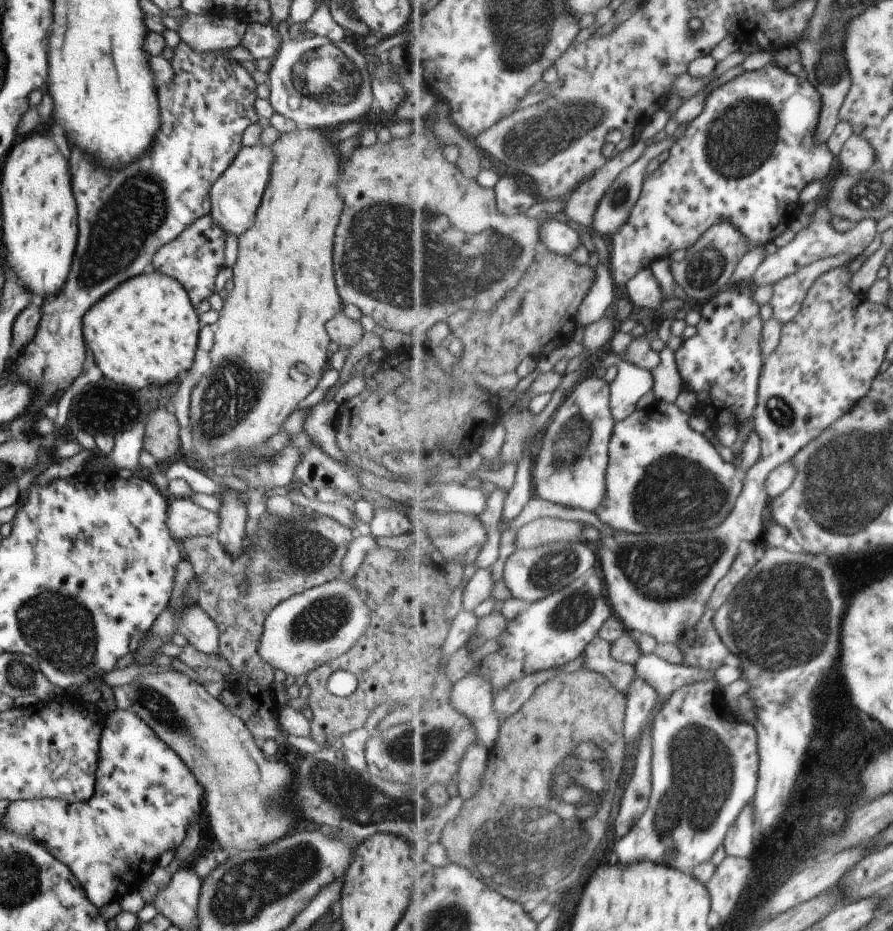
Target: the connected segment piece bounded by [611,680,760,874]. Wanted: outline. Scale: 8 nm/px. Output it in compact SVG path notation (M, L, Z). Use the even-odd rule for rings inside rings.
M699 680L679 688L657 712L653 722L652 794L647 812L625 837L618 838L611 854L635 866L641 862L667 864L692 874L695 866L710 861L718 846L724 846L745 806L756 798L760 769L760 738L754 724L741 722L731 710L719 682Z

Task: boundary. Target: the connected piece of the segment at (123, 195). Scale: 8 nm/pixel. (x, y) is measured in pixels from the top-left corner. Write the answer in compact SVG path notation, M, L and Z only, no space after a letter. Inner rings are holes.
M180 40L173 50L169 60L173 78L171 82L155 87L157 106L161 114L161 130L157 130L157 138L153 138L155 140L153 146L137 162L119 168L115 172L113 170L105 172L103 168L93 166L93 162L89 164L87 154L83 154L81 150L69 144L71 188L73 188L73 198L77 202L77 244L73 252L73 262L65 286L61 286L61 294L43 300L41 306L43 314L33 340L25 346L25 350L21 350L17 362L7 368L10 373L15 374L17 380L25 382L29 388L35 390L29 408L25 410L25 414L22 414L23 418L32 421L31 428L35 428L35 424L38 424L33 421L35 413L41 411L40 408L44 405L49 405L51 400L57 400L69 384L81 374L81 366L85 358L81 314L84 317L85 310L93 306L111 288L115 288L119 282L142 274L143 268L151 262L153 254L160 246L171 242L196 218L209 214L210 186L221 176L241 148L243 130L249 124L257 123L259 119L252 103L258 97L256 84L243 66L225 55L229 49L197 52Z

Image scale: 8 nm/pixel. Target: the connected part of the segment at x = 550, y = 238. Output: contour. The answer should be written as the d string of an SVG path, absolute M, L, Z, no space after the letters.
M551 217L541 224L543 247L561 255L570 256L581 244L579 232L571 228L566 220L553 220Z

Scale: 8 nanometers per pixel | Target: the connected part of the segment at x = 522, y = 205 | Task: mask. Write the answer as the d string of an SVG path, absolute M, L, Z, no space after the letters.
M500 178L494 188L497 194L498 210L506 216L517 216L525 213L533 204L536 204L539 197L525 192L515 178Z

